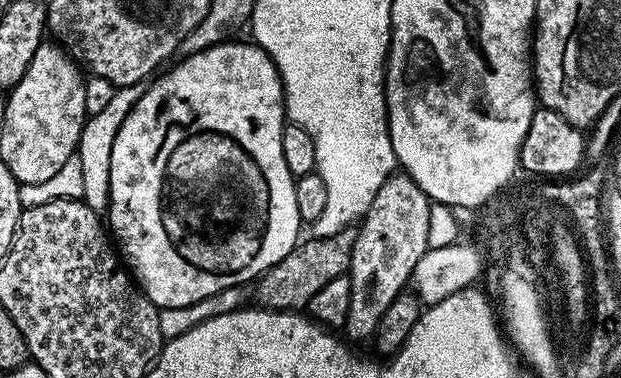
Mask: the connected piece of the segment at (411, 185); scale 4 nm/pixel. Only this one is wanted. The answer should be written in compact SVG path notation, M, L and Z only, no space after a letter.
M405 174L389 176L376 190L372 206L368 206L365 216L357 225L356 242L352 246L352 262L349 277L352 282L352 298L348 302L348 316L344 325L345 339L369 341L376 326L380 326L380 317L399 295L411 283L416 262L428 244L428 218L431 199L420 190L413 178Z

